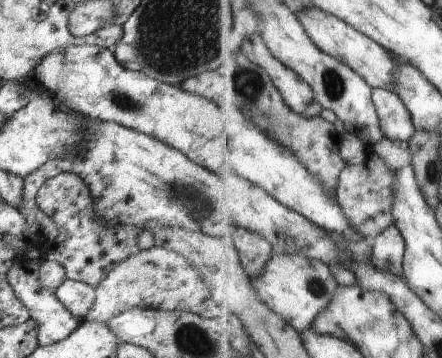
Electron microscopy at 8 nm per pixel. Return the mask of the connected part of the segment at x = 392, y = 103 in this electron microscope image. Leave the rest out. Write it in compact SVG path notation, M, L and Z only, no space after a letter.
M376 88L373 96L381 113L385 134L395 140L412 141L419 129L404 99L390 88Z

